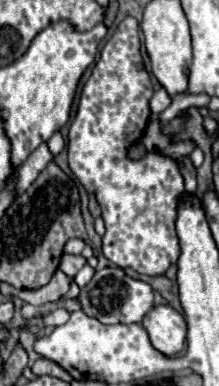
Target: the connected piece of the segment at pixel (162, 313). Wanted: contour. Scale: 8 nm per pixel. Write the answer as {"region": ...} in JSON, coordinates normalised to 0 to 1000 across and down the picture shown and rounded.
{"region":[[[767,788],[703,793],[658,819],[648,845],[667,850],[685,886],[721,912],[740,912],[758,922],[804,922],[840,902],[849,829],[785,793],[767,793]]]}

